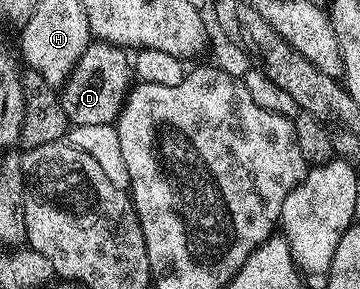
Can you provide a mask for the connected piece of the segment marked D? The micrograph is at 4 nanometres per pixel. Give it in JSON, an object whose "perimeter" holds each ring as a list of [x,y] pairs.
{"perimeter":[[[92,42],[78,59],[78,67],[74,69],[66,83],[61,85],[60,95],[64,114],[69,118],[71,125],[114,124],[118,115],[122,113],[122,105],[130,95],[131,87],[131,57],[116,44]]]}

